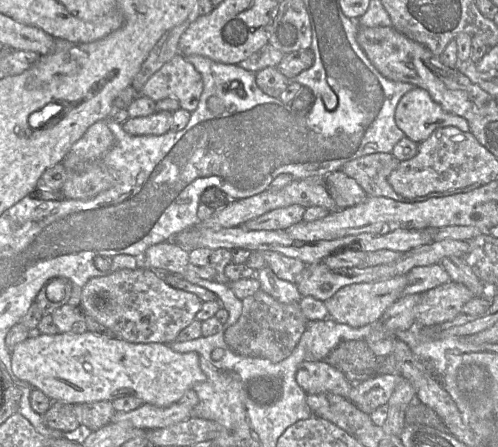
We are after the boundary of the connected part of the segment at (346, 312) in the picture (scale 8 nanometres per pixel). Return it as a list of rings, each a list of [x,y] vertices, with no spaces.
[[[406,274],[381,281],[354,284],[340,289],[324,303],[328,309],[330,319],[352,327],[362,327],[376,323],[382,314],[403,296],[406,285]]]

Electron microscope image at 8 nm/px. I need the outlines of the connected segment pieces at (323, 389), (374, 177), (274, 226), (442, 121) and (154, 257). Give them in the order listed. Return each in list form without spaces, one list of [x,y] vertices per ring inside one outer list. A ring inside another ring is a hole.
[[[325,361],[302,363],[296,380],[307,394],[331,393],[347,399],[355,385],[343,372]]]
[[[374,153],[351,160],[345,163],[340,170],[353,178],[368,196],[386,197],[405,203],[422,202],[428,198],[468,193],[482,185],[473,184],[443,192],[433,192],[425,196],[406,198],[398,194],[388,181],[390,174],[397,168],[399,163],[400,161],[391,153]]]
[[[293,204],[287,207],[271,210],[257,218],[245,222],[242,227],[248,230],[286,230],[302,221],[306,208]]]
[[[420,87],[413,88],[400,99],[395,122],[406,137],[418,144],[439,128],[454,126],[463,132],[470,130],[465,118],[444,111],[429,92]]]
[[[173,241],[157,243],[149,247],[143,259],[147,268],[154,271],[183,273],[189,267],[189,252],[182,249]]]

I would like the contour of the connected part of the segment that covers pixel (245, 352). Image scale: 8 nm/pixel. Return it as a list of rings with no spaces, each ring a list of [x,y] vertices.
[[[257,291],[242,300],[242,313],[233,325],[224,326],[224,339],[228,347],[236,354],[247,357],[260,357],[272,362],[287,358],[297,346],[308,323],[299,303],[281,303],[264,292]]]

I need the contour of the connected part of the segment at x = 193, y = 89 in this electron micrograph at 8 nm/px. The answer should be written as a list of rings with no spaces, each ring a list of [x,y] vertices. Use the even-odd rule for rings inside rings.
[[[176,54],[144,84],[139,95],[154,102],[176,99],[180,108],[194,112],[203,92],[203,80],[196,68],[181,54]]]

